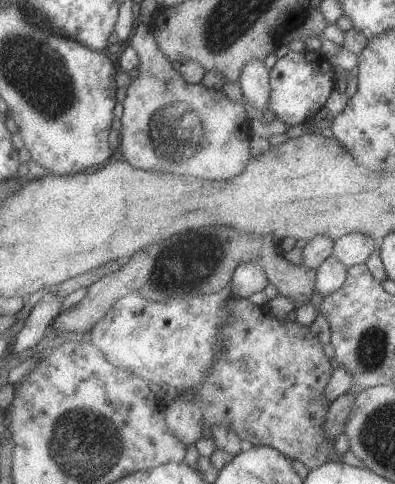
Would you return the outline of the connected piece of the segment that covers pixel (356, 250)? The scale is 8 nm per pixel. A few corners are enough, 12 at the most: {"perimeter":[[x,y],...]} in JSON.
{"perimeter":[[351,231],[334,240],[331,255],[348,269],[379,252],[369,235]]}

